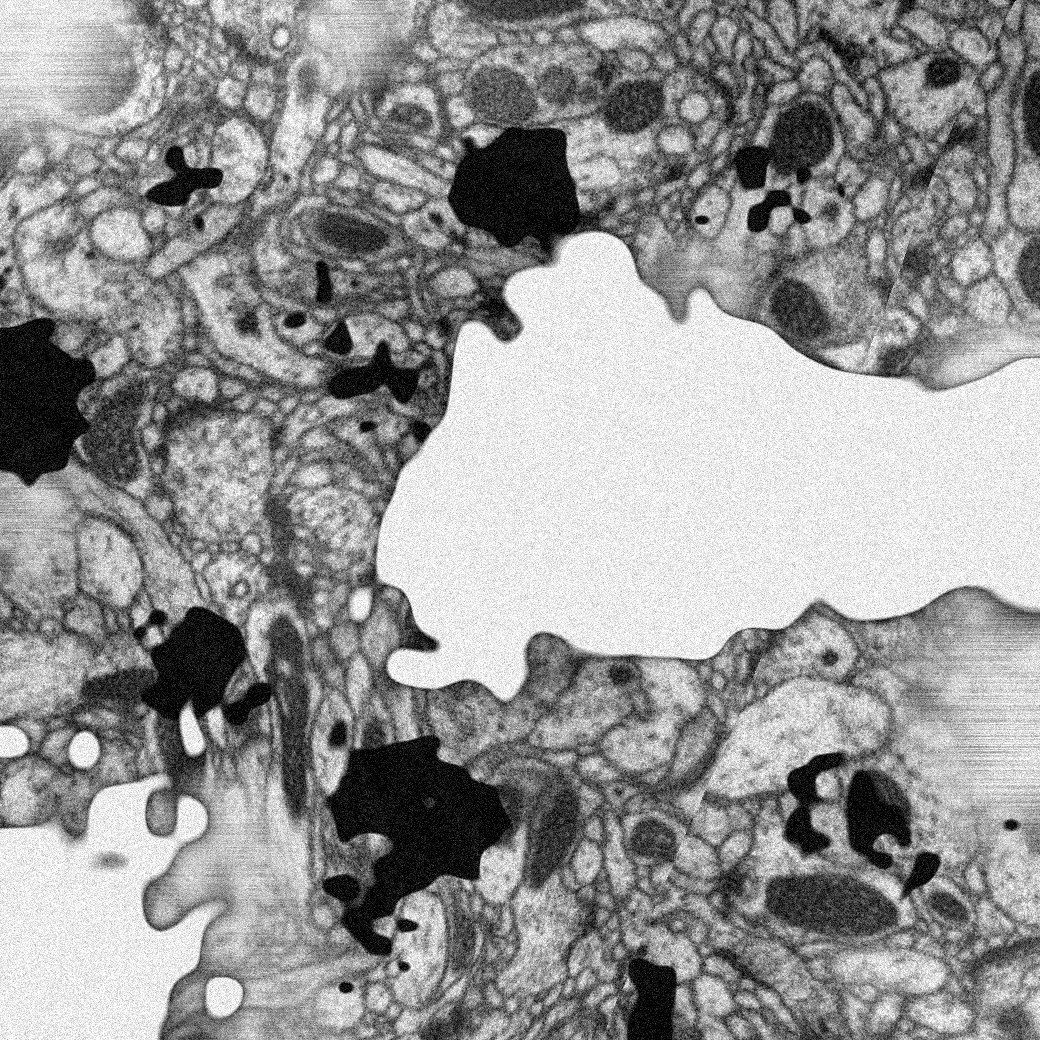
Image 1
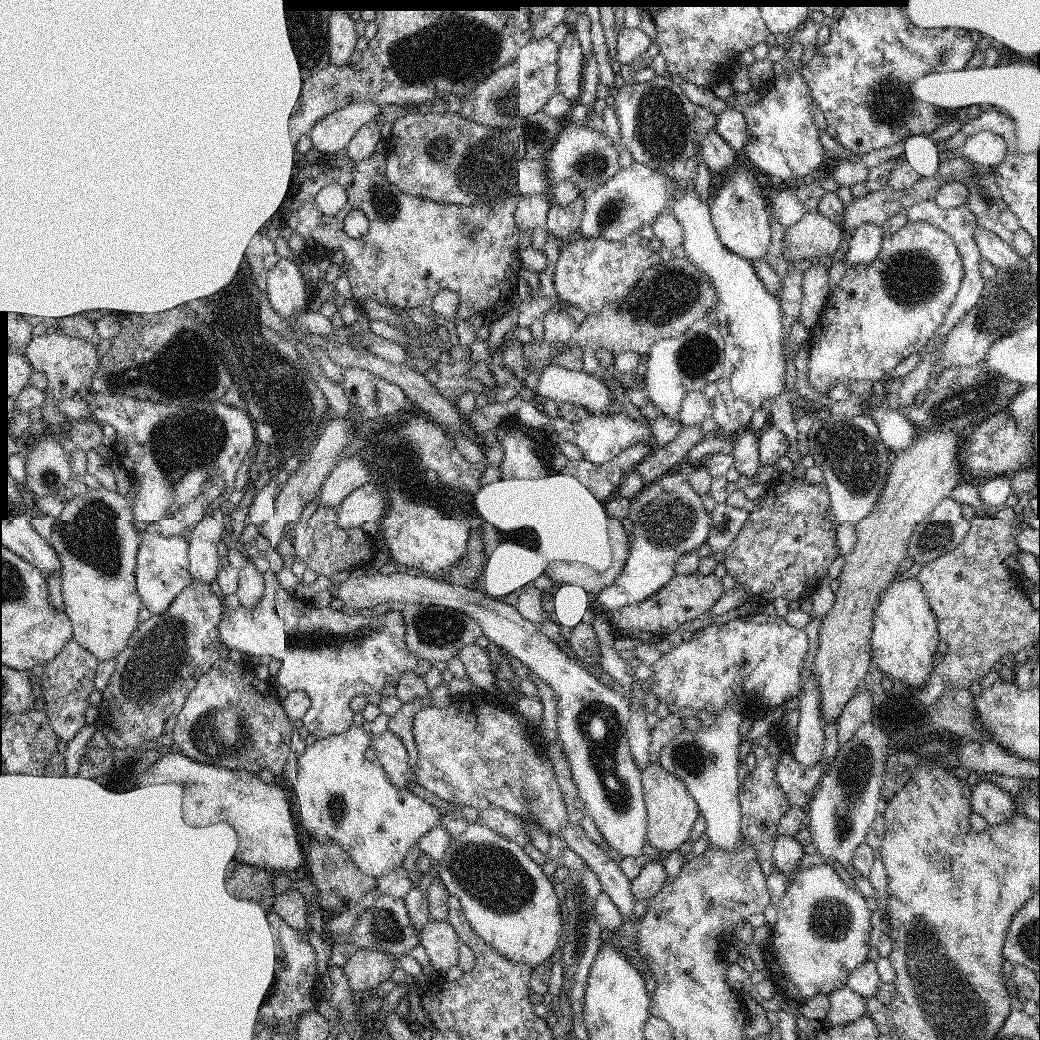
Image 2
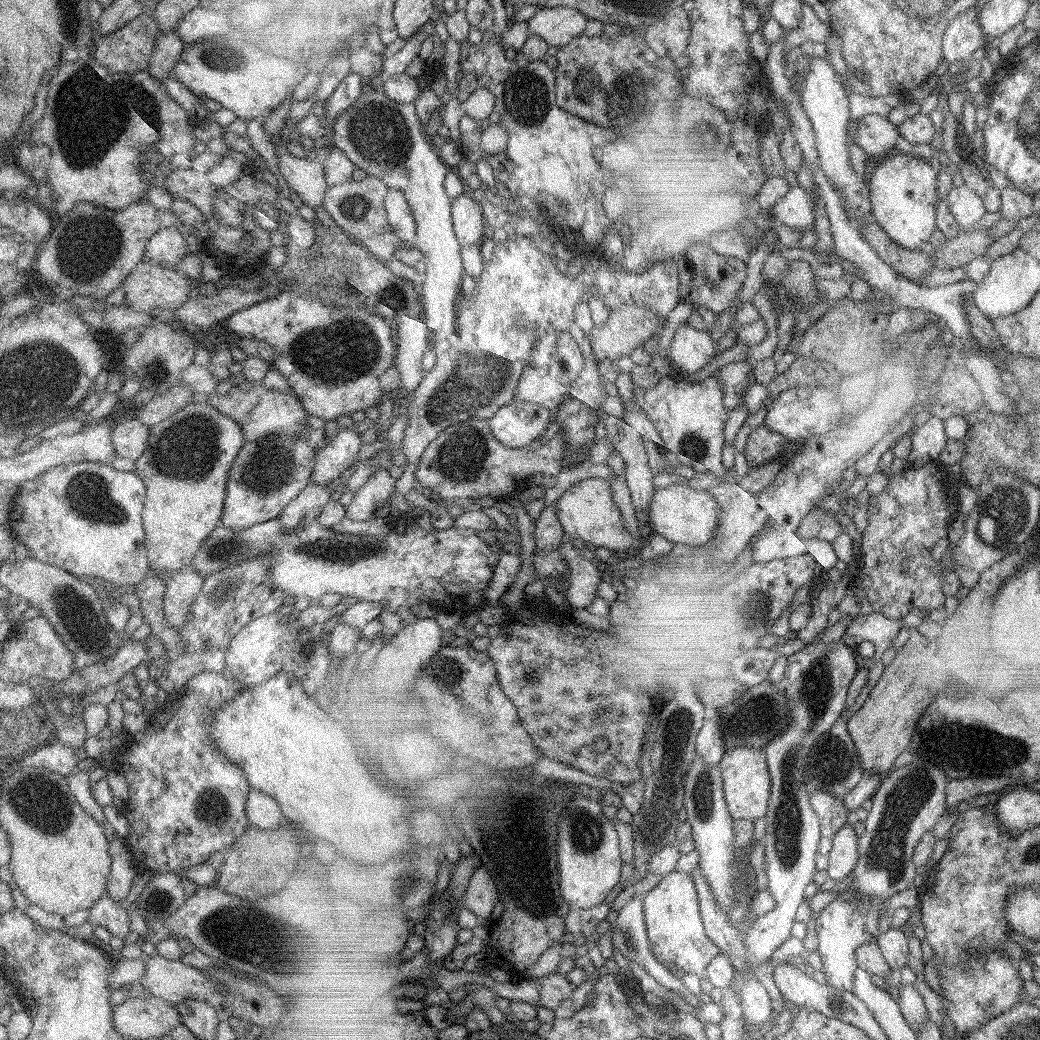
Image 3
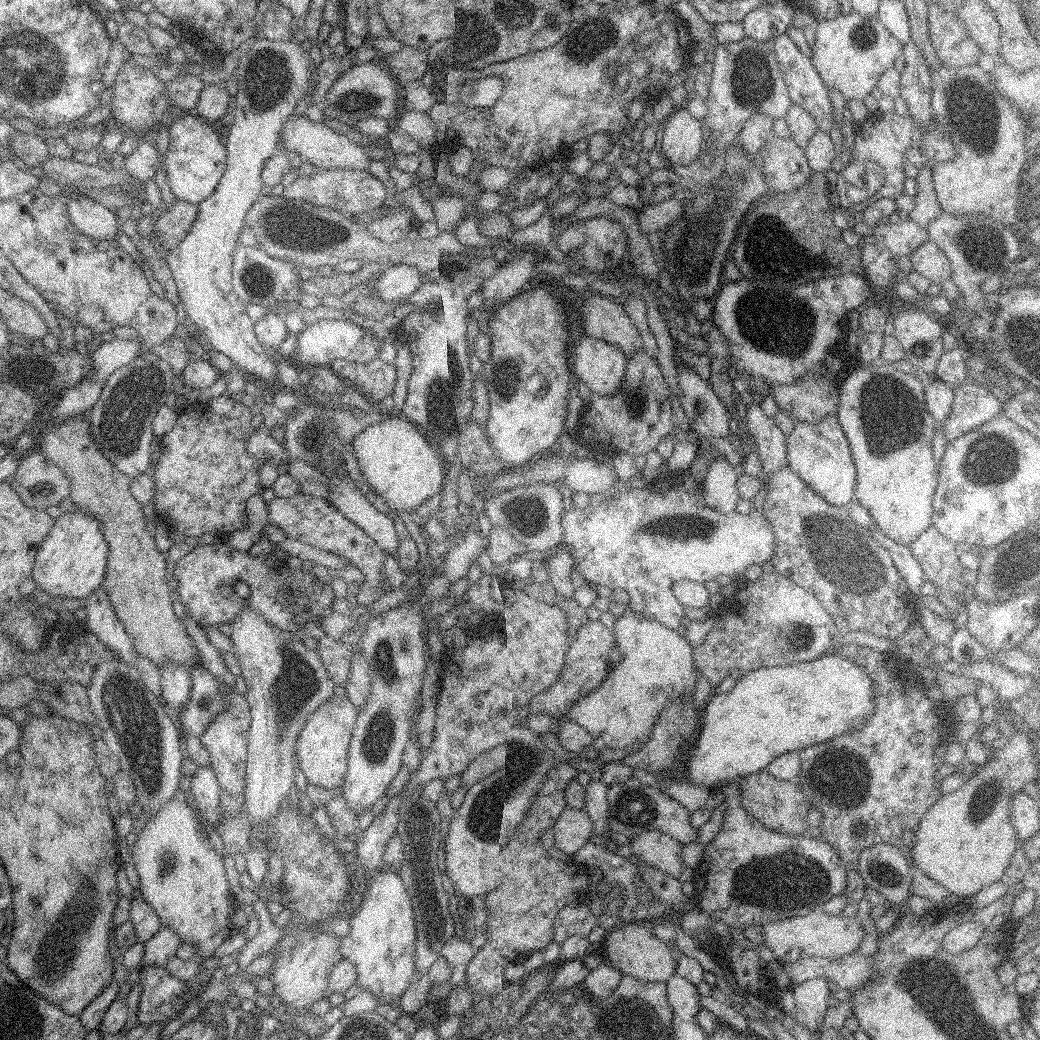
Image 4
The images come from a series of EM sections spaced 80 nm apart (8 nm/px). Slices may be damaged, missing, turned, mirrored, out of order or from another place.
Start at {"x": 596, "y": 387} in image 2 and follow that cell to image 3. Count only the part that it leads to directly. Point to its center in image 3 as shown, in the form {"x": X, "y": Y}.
{"x": 689, "y": 350}

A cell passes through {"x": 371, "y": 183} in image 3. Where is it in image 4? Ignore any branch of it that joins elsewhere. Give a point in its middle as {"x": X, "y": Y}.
{"x": 787, "y": 166}

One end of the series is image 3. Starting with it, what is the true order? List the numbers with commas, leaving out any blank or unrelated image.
3, 1, 4, 2

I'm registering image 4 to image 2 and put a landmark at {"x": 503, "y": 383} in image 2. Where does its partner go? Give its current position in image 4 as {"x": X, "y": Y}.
{"x": 456, "y": 236}

